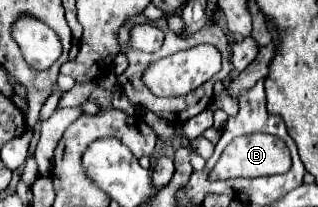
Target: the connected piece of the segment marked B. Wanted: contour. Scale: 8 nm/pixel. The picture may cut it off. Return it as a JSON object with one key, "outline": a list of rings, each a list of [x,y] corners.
{"outline":[[[253,133],[245,137],[237,137],[231,141],[221,153],[215,169],[211,171],[211,179],[228,179],[235,177],[258,177],[286,173],[291,167],[291,156],[285,141],[275,135]]]}

